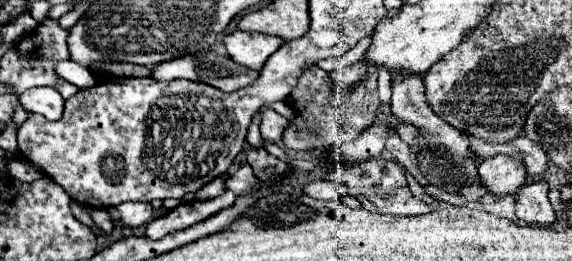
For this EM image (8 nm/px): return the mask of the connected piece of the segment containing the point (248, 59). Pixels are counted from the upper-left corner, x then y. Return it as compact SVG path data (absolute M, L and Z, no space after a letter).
M235 30L233 34L225 36L225 48L229 52L229 56L249 68L249 70L261 70L267 62L267 58L279 50L279 46L283 44L281 38L277 36L269 36L269 34L257 34L257 32L243 32L243 30Z

